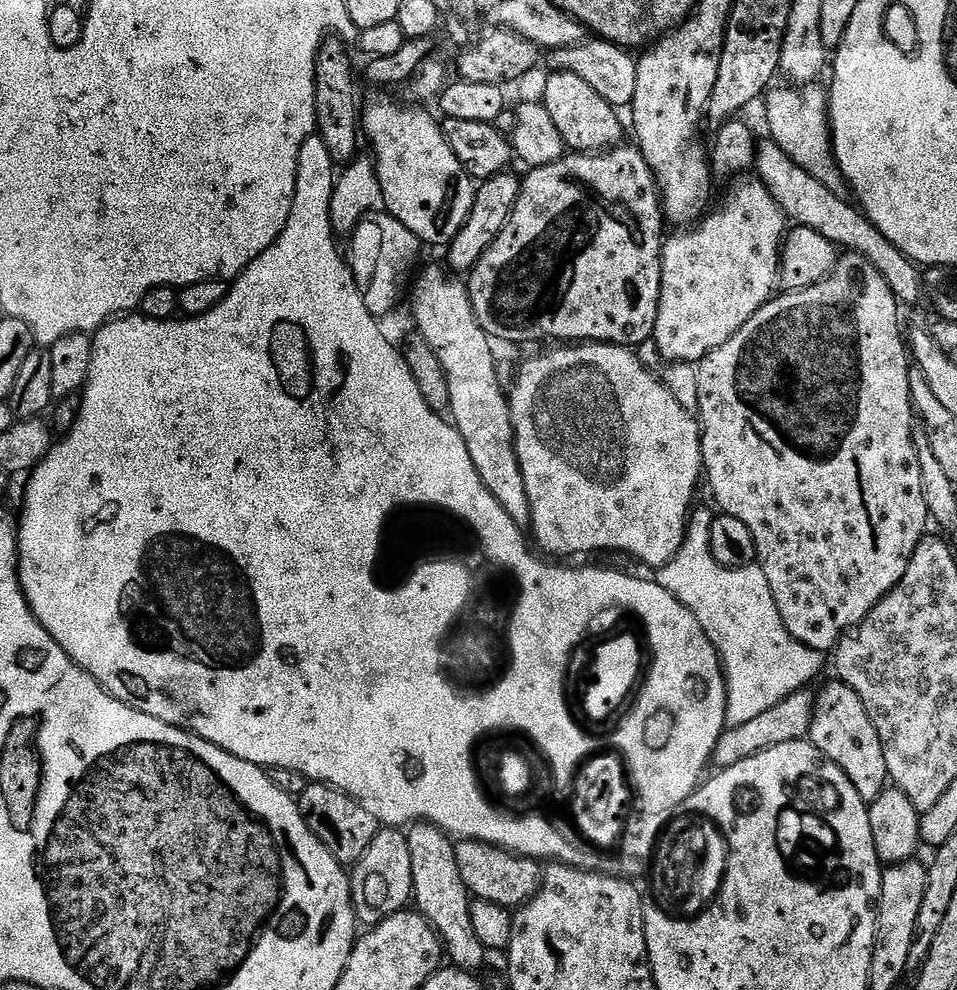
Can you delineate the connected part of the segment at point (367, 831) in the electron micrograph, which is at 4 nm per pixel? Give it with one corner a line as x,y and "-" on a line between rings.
319,782
309,783
307,790
298,798
300,813
304,815
306,826
334,854
334,858
345,866
355,865
366,854
370,842
374,842
378,831
378,822
370,810
366,810
360,801
337,788
329,788

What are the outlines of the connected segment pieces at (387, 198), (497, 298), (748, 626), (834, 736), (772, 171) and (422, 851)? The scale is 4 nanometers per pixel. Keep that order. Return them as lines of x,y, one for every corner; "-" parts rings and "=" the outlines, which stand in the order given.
372,96
362,108
362,132
372,143
370,156
376,165
386,212
425,245
451,244
466,218
470,218
477,185
450,150
441,121
420,108
392,104
388,96
=
617,146
609,151
599,154
565,154
558,162
550,162
541,168
533,168
525,175
520,182
520,193
518,194
518,202
514,206
514,210
510,214
510,218
506,222
506,226
502,230
502,234
498,234
498,238
494,238
494,242
484,251
482,258
472,268
470,275
467,277
466,283
468,293
470,294
470,306
474,318
478,318
478,322
482,326
482,330
493,341
509,340
512,344
528,344
531,340
556,340
552,342
595,342
598,344
619,344
621,348
635,349
637,345
652,339
652,331
656,328
656,319
658,318
658,302
660,301
660,283
662,282
662,270
660,269
660,254
662,251
662,241
665,239
666,221
664,218
664,209
660,203
660,192
656,189
656,179
650,170
650,166
646,162
646,158
635,146
=
697,507
691,513
688,530
684,534
684,541
678,550
678,554
672,561
665,564
663,568
657,568
654,572
654,579
666,590
670,590
670,594
674,594
674,598
678,598
678,602
682,602
682,606
686,606
690,610
690,614
694,614
694,618
698,618
698,626
702,626
704,631
704,639
709,640
716,648
716,653
720,655
720,662
724,669
724,678
728,681
728,701
726,702
726,714
728,715
727,723
729,725
741,724
742,722
751,722
754,718
758,718
758,714
762,714
766,710
770,710
770,706
778,706
778,702
782,702
782,698
786,698
790,694
799,692
809,687
808,683
819,674
824,668
825,653
807,648
805,644
799,644
786,630
782,614
778,610
778,606
774,602
774,594
770,590
770,582
766,582
766,574
762,574
762,570
758,566
750,568
723,568
714,558
714,554
710,550
710,526
712,525
713,513
707,512
706,509
=
838,678
825,686
821,692
815,693
816,705
812,711
812,721
807,739
830,762
834,762
850,778
854,790
866,802
871,802
889,787
886,770
886,754
882,750
882,742
878,738
878,730
874,730
874,722
870,722
870,714
866,714
866,706
862,706
862,698
850,690
=
765,139
756,149
754,172
764,183
766,190
774,198
774,202
784,212
789,221
795,222
799,227
818,230
822,238
839,246
848,252
856,252
866,262
870,262
886,278
890,290
895,294
901,305
916,304
922,300
924,282
922,272
913,261
902,255
887,238
875,228
868,217
855,203
839,201
817,179
806,174
805,170
795,164
771,139
=
417,822
407,829
408,845
410,846
410,870
412,871
412,900
415,911
419,912
440,937
443,951
453,965
465,968
468,972
479,973
484,964
486,949
478,942
478,934
474,934
474,925
470,923
470,906
473,897
470,895
466,882
462,882
462,874
458,870
456,844
449,833
432,824

